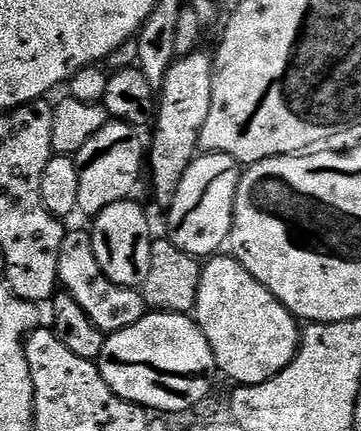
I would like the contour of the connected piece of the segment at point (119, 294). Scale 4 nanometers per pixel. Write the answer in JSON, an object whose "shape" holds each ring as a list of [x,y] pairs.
{"shape":[[[71,231],[65,235],[58,264],[59,281],[102,332],[119,332],[148,314],[146,298],[139,289],[120,287],[106,278],[105,267],[94,252],[93,235],[87,232]]]}

